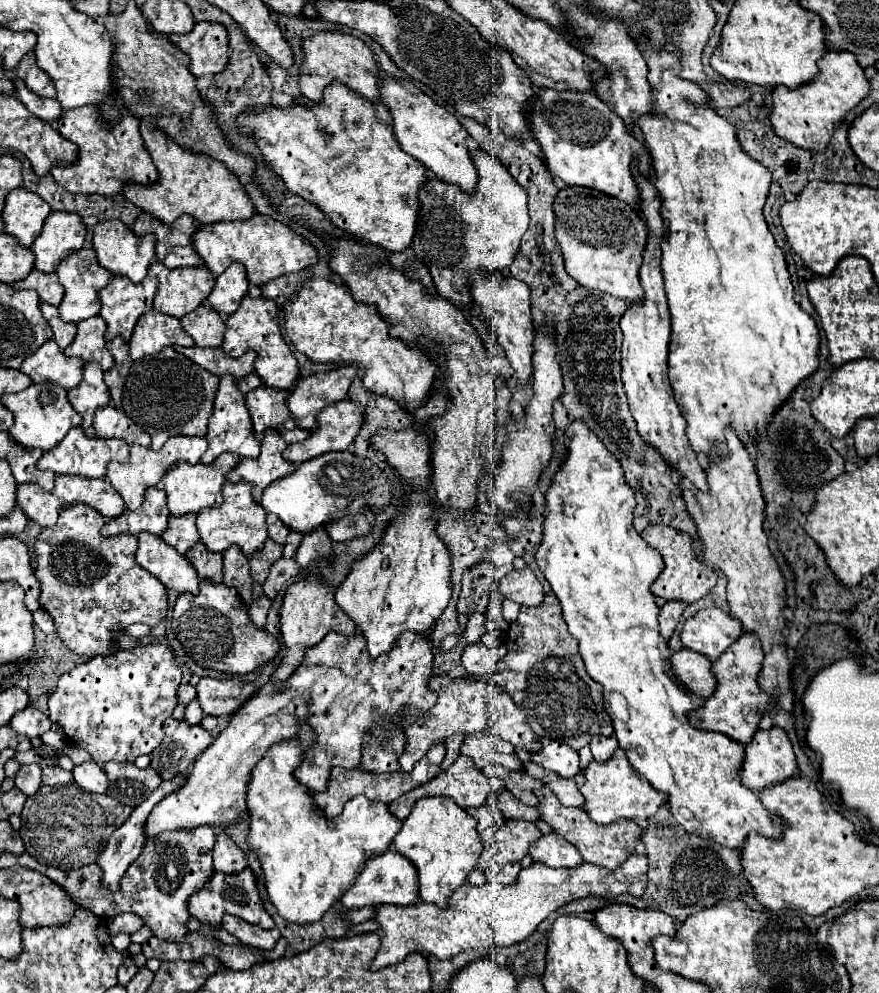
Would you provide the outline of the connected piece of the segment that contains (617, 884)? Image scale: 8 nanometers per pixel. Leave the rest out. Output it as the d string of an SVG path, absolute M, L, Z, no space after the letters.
M633 854L619 870L605 870L589 862L583 862L581 868L563 870L535 862L533 866L519 872L517 884L513 886L501 886L493 882L487 882L485 886L465 884L459 888L459 892L453 894L453 898L447 902L447 908L443 910L425 902L419 902L411 908L383 904L375 908L375 916L371 920L375 920L383 930L381 942L385 944L385 952L389 952L389 966L403 962L409 952L433 954L439 960L449 960L467 950L523 942L551 912L579 898L615 898L625 892L641 898L647 886L647 870L647 856L639 854Z

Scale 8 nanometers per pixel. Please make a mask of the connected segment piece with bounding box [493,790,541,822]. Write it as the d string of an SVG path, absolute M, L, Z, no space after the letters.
M503 790L499 796L495 796L493 806L499 808L503 812L503 816L509 820L527 820L527 822L541 820L541 814L537 808L519 802L509 790Z

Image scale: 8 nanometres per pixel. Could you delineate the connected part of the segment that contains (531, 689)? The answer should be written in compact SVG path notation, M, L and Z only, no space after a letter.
M547 594L543 606L535 610L521 608L519 618L511 622L505 648L507 654L501 658L493 680L511 694L515 706L527 712L527 722L537 736L581 750L593 736L615 734L603 706L603 688L587 674L577 642L567 632L559 600L553 594Z

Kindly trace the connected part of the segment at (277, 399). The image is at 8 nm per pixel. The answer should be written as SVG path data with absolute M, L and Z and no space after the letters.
M259 386L259 390L253 390L245 396L247 410L253 420L255 438L261 442L267 428L273 428L277 432L287 430L289 422L289 410L285 406L287 390L275 390L269 386Z

